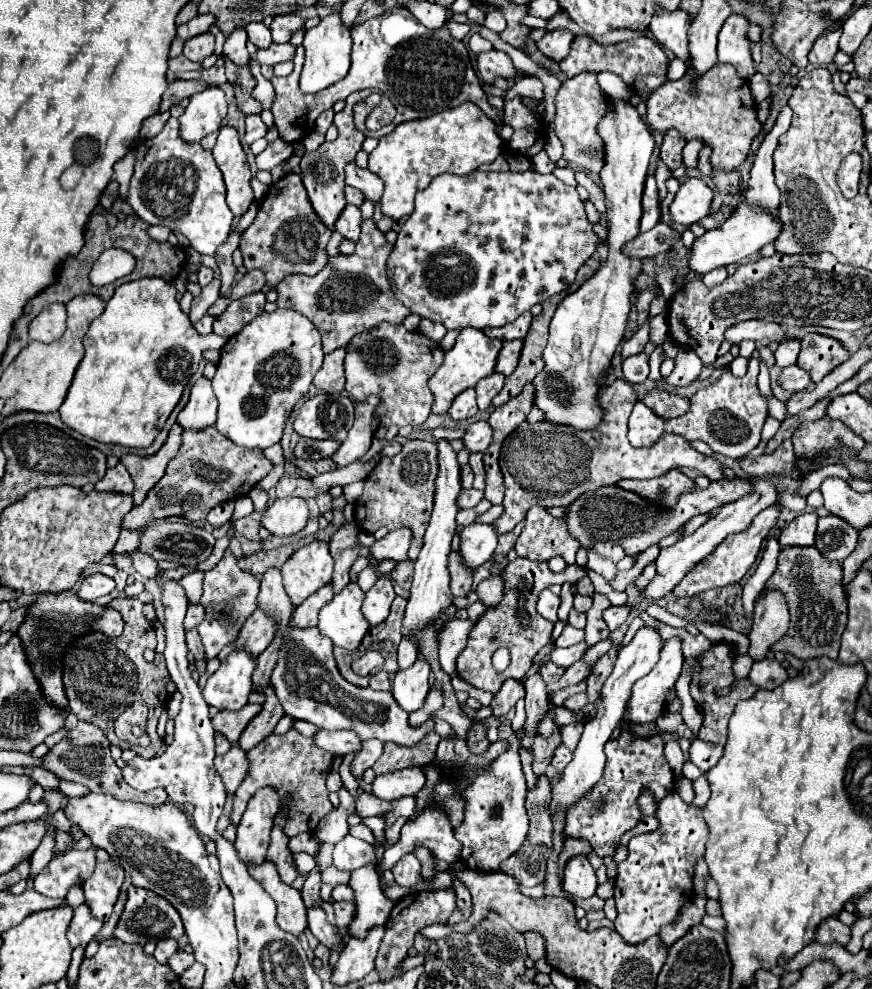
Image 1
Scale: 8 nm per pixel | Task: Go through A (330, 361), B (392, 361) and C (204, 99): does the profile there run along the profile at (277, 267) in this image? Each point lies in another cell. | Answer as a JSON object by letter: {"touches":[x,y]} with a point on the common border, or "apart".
{"A":"apart","B":"apart","C":"apart"}

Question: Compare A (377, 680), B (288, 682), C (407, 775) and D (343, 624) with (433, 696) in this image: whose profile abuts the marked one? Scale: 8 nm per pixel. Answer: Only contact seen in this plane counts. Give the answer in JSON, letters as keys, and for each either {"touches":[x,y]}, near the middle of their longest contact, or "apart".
{"A":"apart","B":{"touches":[419,724]},"C":"apart","D":"apart"}

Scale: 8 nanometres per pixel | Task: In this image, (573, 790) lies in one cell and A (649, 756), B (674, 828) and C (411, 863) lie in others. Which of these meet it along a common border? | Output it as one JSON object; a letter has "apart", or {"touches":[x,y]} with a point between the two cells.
{"A":{"touches":[596,781]},"B":"apart","C":"apart"}

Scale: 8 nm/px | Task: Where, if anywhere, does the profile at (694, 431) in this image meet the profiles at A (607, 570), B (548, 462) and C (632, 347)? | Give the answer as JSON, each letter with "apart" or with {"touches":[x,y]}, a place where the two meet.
{"A":"apart","B":{"touches":[677,435]},"C":"apart"}

